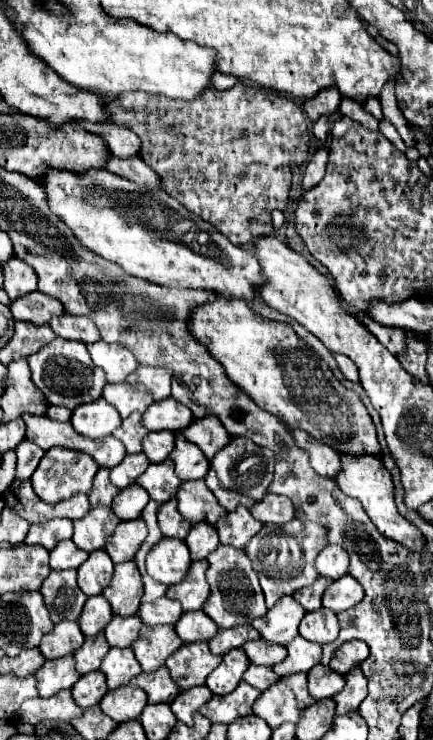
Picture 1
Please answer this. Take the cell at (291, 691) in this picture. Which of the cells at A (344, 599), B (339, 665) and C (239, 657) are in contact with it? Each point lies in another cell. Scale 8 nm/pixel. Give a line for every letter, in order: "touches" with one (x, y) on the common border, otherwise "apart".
A: apart
B: apart
C: apart

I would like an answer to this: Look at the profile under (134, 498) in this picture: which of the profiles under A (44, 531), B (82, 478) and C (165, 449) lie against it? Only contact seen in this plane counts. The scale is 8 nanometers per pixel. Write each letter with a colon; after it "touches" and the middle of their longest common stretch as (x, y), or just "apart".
A: apart
B: apart
C: apart

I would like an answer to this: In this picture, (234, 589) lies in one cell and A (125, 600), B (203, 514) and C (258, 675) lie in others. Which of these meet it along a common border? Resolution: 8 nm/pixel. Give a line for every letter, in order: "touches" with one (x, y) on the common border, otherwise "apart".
A: apart
B: apart
C: apart

